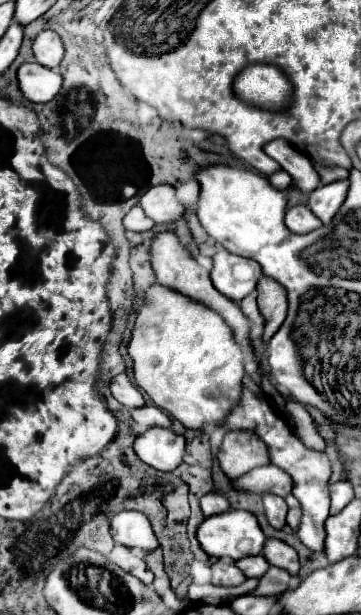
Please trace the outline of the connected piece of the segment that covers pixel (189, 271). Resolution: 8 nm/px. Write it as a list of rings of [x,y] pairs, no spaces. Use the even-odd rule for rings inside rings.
[[[162,232],[162,234],[158,234],[158,236],[154,238],[154,242],[152,242],[150,252],[152,252],[152,268],[156,270],[156,278],[158,278],[158,282],[160,282],[162,286],[166,286],[166,288],[170,288],[170,290],[176,290],[176,292],[180,292],[180,294],[184,294],[184,296],[188,296],[188,298],[192,298],[192,300],[202,302],[204,306],[208,306],[210,310],[218,312],[218,314],[228,322],[228,326],[234,330],[236,342],[240,344],[242,352],[244,352],[246,358],[248,358],[248,360],[246,360],[246,372],[252,376],[252,380],[260,387],[260,377],[256,376],[258,364],[256,364],[256,354],[254,354],[254,344],[252,344],[252,324],[250,324],[250,320],[242,314],[240,306],[238,306],[234,300],[226,298],[224,294],[220,294],[220,292],[214,288],[214,284],[212,284],[212,280],[210,280],[210,274],[188,254],[188,250],[184,250],[184,248],[178,244],[178,238],[176,238],[172,232]]]

